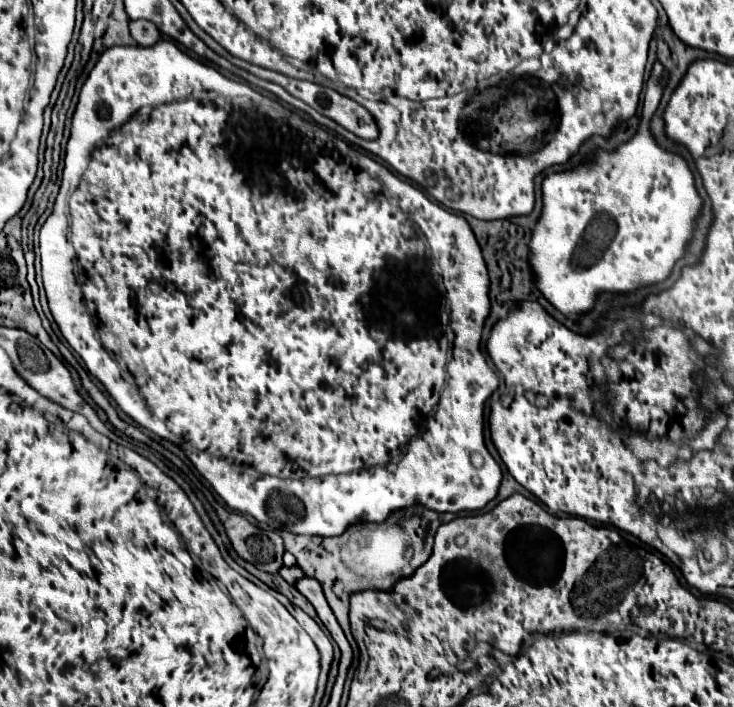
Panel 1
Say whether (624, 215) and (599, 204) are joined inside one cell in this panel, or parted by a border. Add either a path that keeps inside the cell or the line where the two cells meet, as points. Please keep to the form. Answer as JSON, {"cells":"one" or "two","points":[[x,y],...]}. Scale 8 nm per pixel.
{"cells":"one","points":[[613,210]]}

